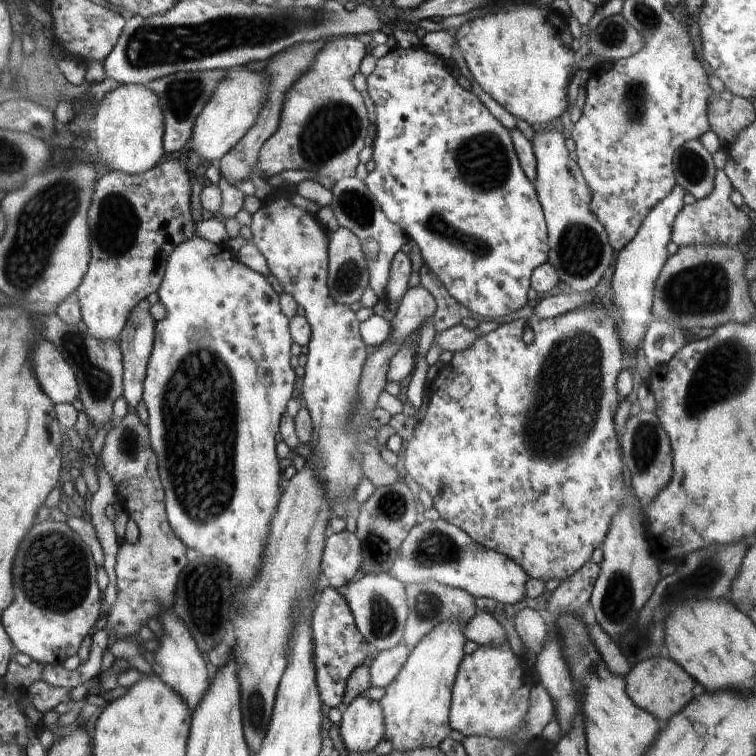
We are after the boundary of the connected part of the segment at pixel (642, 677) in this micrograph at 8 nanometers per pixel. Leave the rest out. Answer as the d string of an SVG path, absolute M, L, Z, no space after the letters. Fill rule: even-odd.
M659 656L638 661L624 677L625 689L630 700L658 720L668 720L692 701L692 689L697 684L677 662Z

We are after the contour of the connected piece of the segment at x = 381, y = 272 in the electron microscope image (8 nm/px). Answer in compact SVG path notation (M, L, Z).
M352 176L338 179L333 186L332 195L330 208L339 226L351 230L358 237L366 257L369 285L380 300L385 300L385 286L390 280L391 260L409 239L399 226L386 218L371 192L359 178Z

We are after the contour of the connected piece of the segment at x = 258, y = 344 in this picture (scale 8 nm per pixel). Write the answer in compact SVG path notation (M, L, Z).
M197 236L179 244L169 254L157 294L159 301L166 308L166 316L155 324L156 336L143 382L142 400L148 411L149 441L157 456L159 477L165 490L166 516L176 536L188 548L185 552L187 560L194 560L202 555L218 558L229 566L231 588L234 594L239 587L246 587L253 578L256 578L261 567L270 521L277 510L284 483L282 469L285 463L278 460L276 433L279 432L279 422L285 414L286 404L292 398L295 388L299 386L299 380L290 365L290 347L293 340L289 320L282 314L279 295L268 283L267 277L240 263L238 256L233 255L227 243L211 243Z

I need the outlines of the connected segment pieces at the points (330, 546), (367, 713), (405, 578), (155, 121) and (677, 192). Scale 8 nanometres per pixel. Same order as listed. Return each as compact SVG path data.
M347 529L339 533L329 532L323 548L323 555L320 563L320 574L324 584L329 584L332 588L345 587L361 570L361 544L355 533Z
M365 693L359 694L343 710L339 729L348 751L374 750L385 735L385 716L380 701L370 699Z
M428 519L410 529L389 573L403 585L436 581L465 590L474 597L494 598L504 604L520 602L526 596L524 587L529 579L515 560L479 545L458 526L452 526L445 520Z
M123 84L108 91L102 98L100 106L91 120L94 140L98 149L96 161L104 162L108 170L125 172L137 175L153 166L161 160L165 160L163 149L164 115L159 103L158 95L146 85Z
M677 184L666 198L653 206L651 212L642 221L636 236L616 256L616 266L611 280L611 288L614 290L612 300L615 307L611 311L619 326L619 335L626 356L627 348L636 348L637 351L638 344L642 336L645 336L647 326L652 320L651 306L655 280L668 258L666 245L671 240L674 219L684 206L685 194L685 190Z

